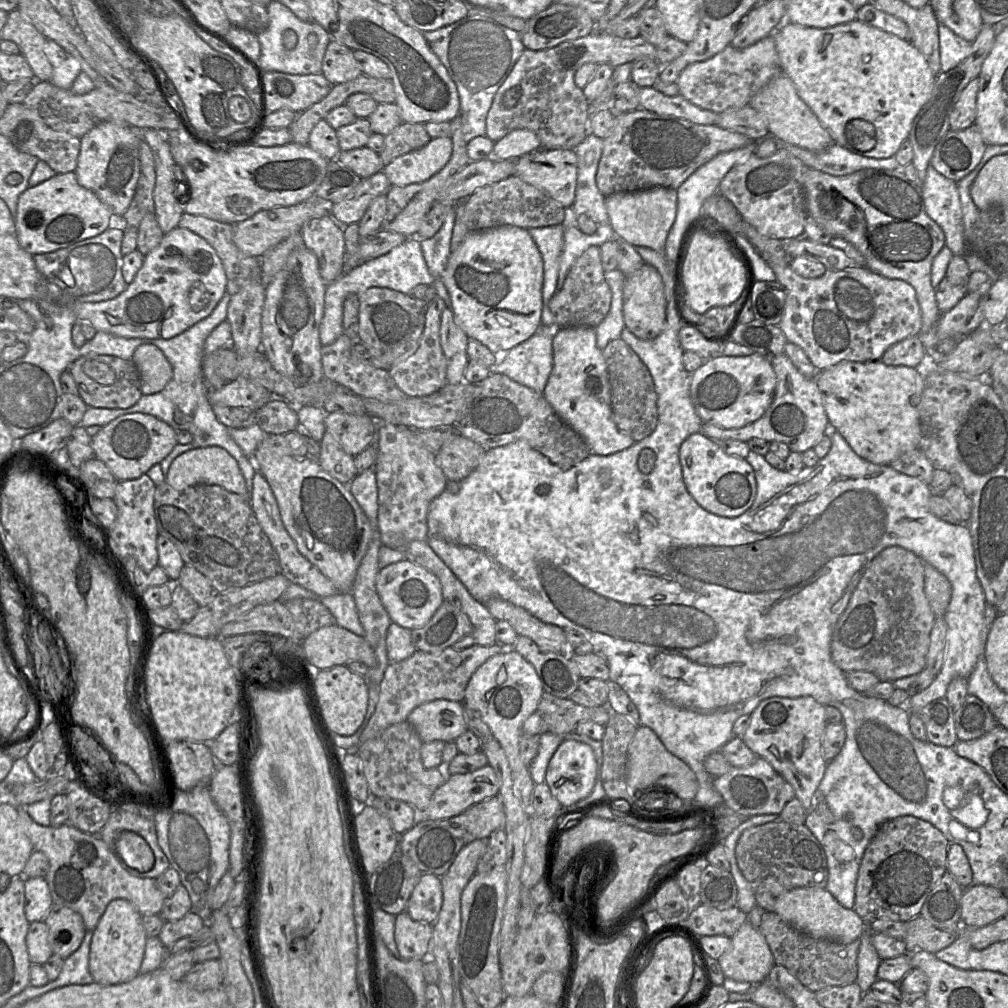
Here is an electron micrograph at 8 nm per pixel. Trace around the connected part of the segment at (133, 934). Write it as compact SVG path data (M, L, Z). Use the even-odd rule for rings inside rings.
M128 900L109 902L93 931L90 944L89 971L94 982L116 985L129 982L139 974L147 941L142 916Z

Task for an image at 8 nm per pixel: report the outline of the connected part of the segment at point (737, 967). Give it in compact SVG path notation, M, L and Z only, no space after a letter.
M746 921L731 938L730 947L718 962L725 977L754 985L762 983L776 965L764 935L749 921Z

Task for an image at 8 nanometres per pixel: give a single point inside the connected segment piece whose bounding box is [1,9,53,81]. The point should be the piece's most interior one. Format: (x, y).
(18, 29)

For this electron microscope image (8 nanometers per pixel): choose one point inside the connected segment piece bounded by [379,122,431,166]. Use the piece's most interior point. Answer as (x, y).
(407, 137)

